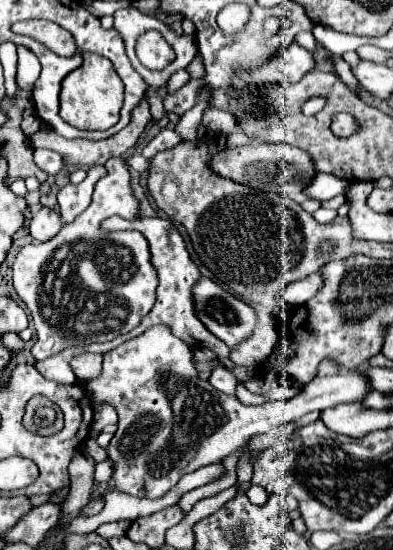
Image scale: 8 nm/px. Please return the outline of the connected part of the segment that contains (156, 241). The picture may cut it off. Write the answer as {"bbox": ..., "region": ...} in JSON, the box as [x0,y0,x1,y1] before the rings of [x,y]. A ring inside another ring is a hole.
{"bbox":[101,216,229,359],"region":[[[113,216],[106,219],[101,224],[101,229],[106,233],[110,233],[113,229],[136,229],[145,235],[145,239],[149,241],[149,251],[151,251],[151,263],[155,265],[155,271],[159,275],[159,287],[157,287],[157,303],[155,307],[143,317],[143,321],[125,335],[125,339],[137,337],[143,331],[147,331],[151,325],[159,325],[165,323],[171,327],[173,335],[179,337],[181,341],[185,341],[191,349],[197,347],[207,347],[211,351],[215,351],[215,355],[219,359],[229,357],[229,347],[223,345],[223,341],[219,341],[213,333],[209,333],[205,329],[205,325],[199,321],[199,317],[195,317],[195,305],[193,305],[193,285],[195,281],[199,281],[201,273],[197,269],[197,265],[191,261],[187,249],[185,249],[185,241],[179,235],[179,231],[173,227],[173,223],[169,219],[161,217],[144,217],[141,216],[134,221],[125,220],[119,216]]]}

